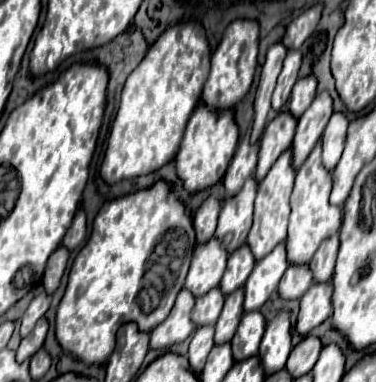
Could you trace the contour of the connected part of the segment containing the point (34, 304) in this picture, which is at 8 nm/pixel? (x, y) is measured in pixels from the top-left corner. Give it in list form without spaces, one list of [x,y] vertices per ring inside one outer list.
[[[40,294],[40,296],[36,296],[36,298],[30,302],[28,310],[24,312],[22,326],[20,326],[22,338],[26,338],[26,336],[34,330],[34,324],[46,314],[48,308],[50,308],[50,296],[48,296],[48,294]]]

